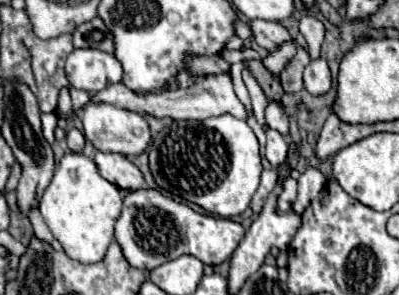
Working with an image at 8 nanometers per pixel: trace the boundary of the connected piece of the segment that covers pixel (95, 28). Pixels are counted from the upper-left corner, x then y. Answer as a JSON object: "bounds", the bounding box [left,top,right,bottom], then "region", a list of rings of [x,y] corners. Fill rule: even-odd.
{"bounds":[73,16,115,54],"region":[[[95,16],[87,24],[81,24],[79,28],[75,28],[73,44],[75,44],[75,48],[97,48],[97,50],[103,50],[109,54],[115,52],[113,34],[99,16]]]}

